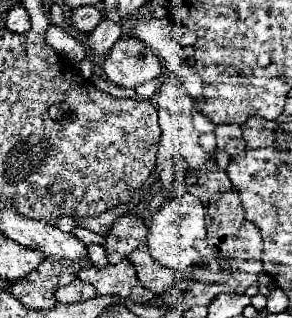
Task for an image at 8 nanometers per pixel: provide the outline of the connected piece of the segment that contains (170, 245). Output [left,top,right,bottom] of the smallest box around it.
[148,194,206,272]

